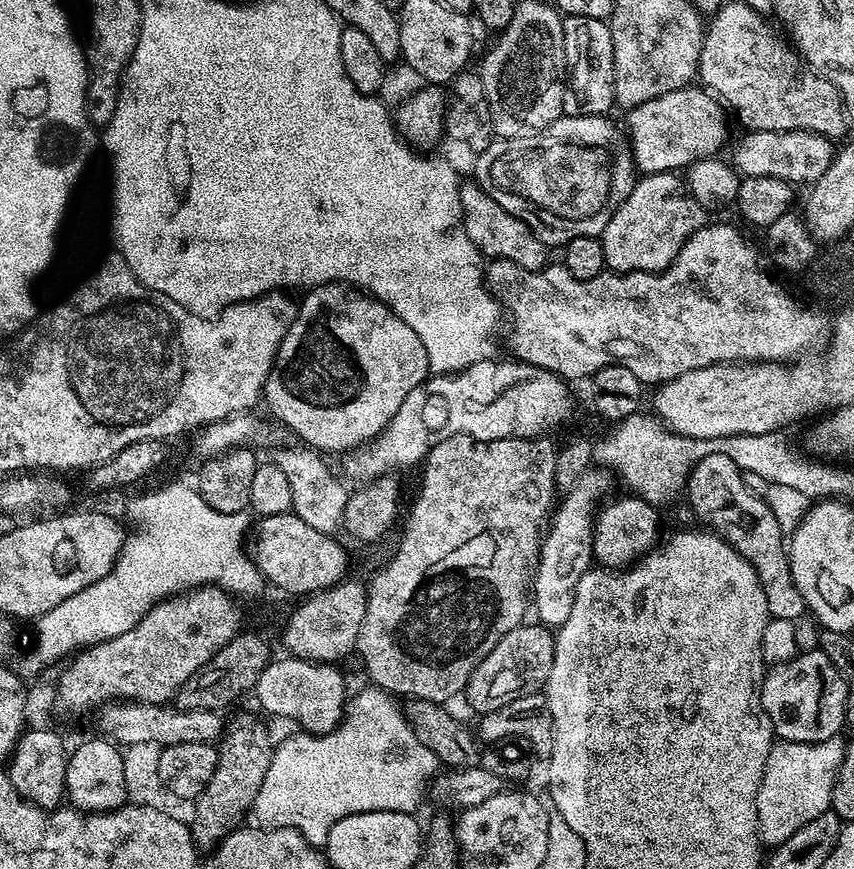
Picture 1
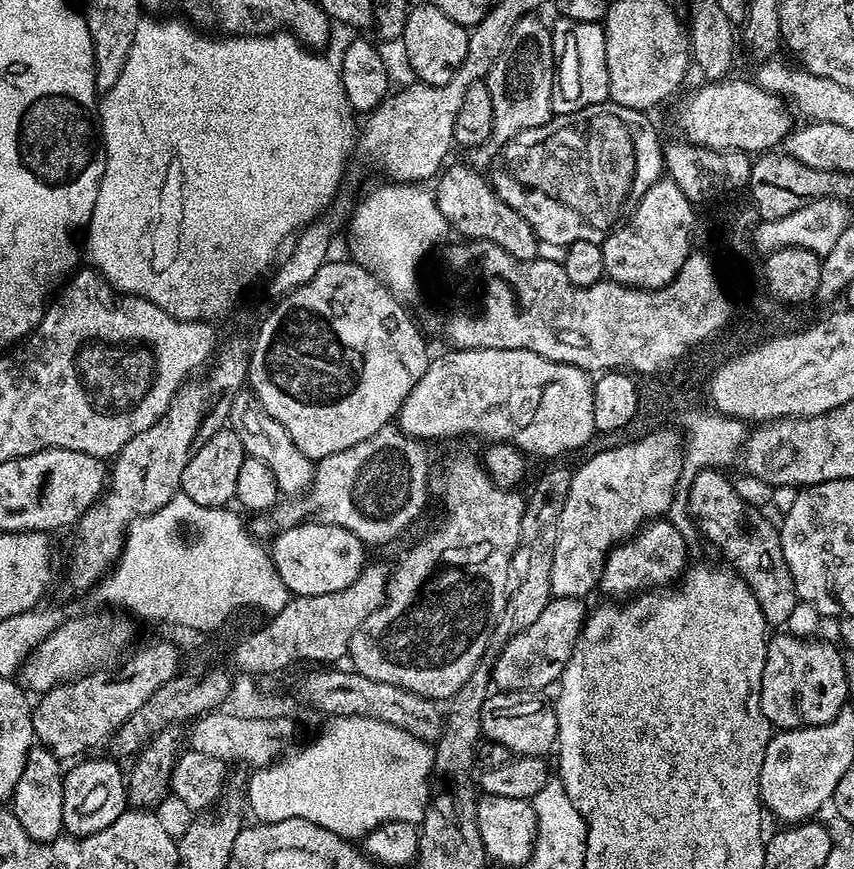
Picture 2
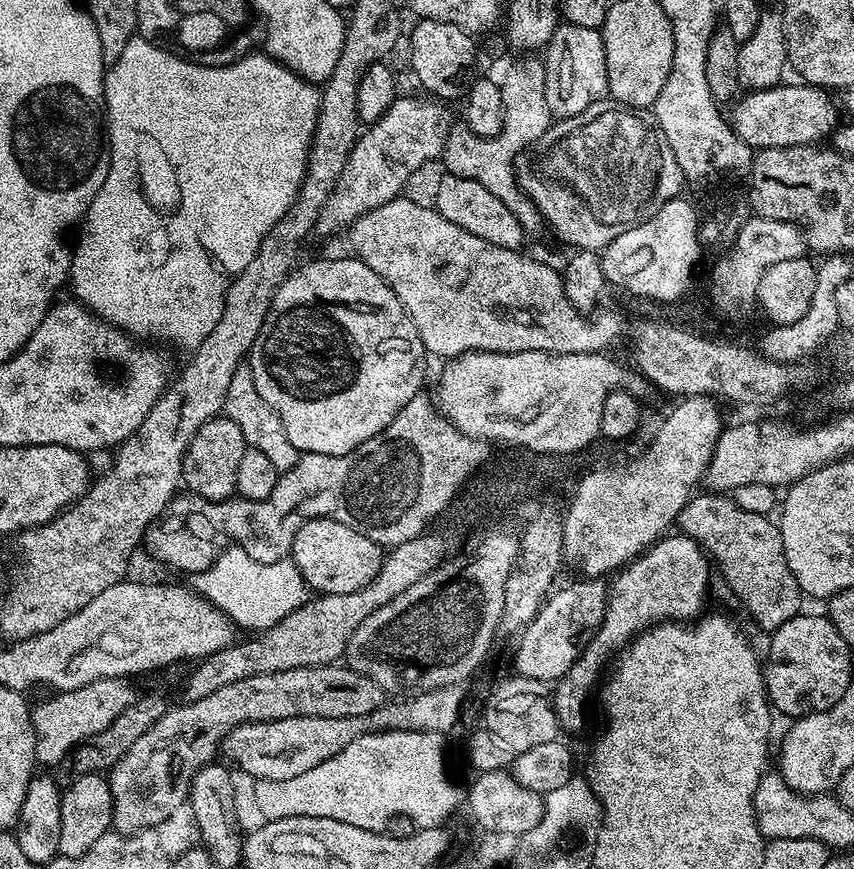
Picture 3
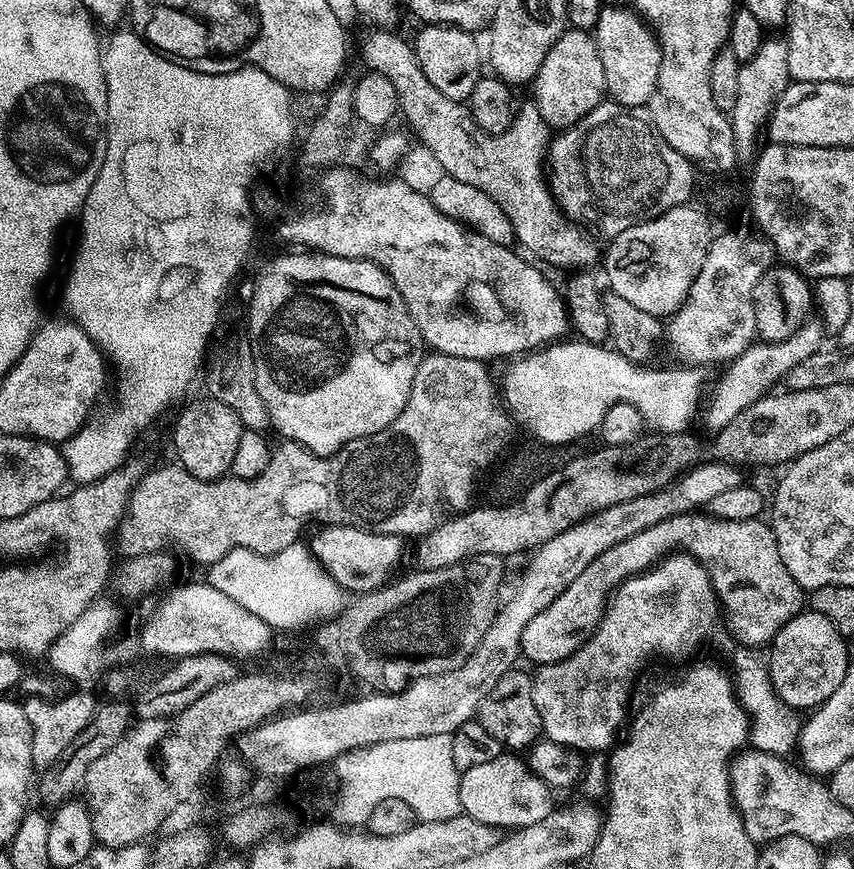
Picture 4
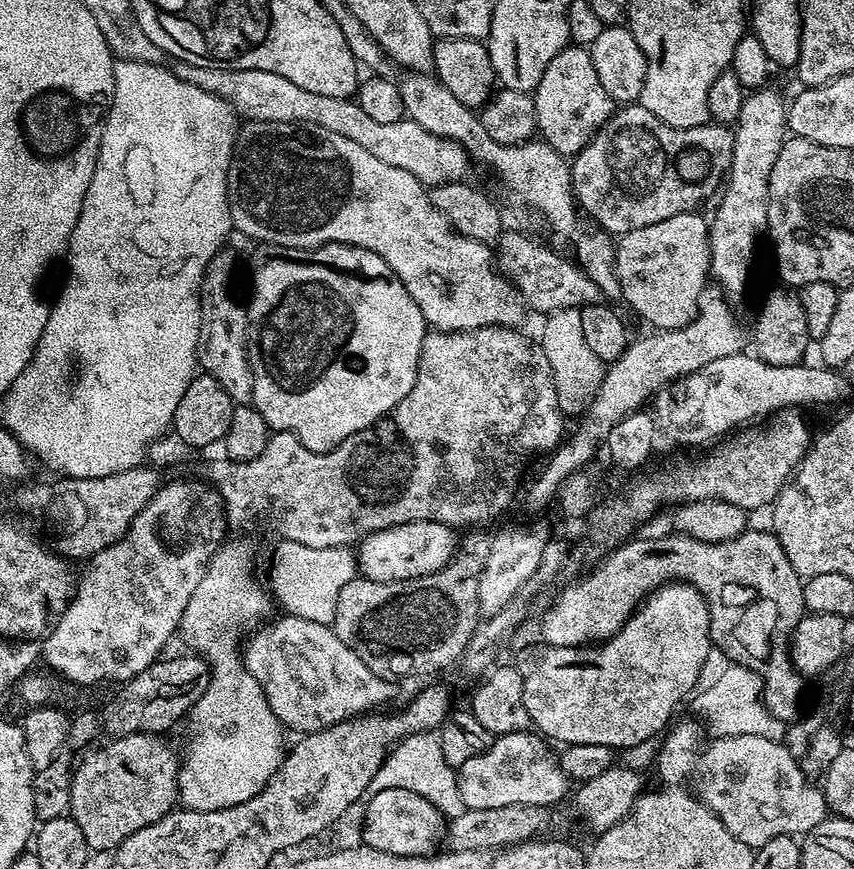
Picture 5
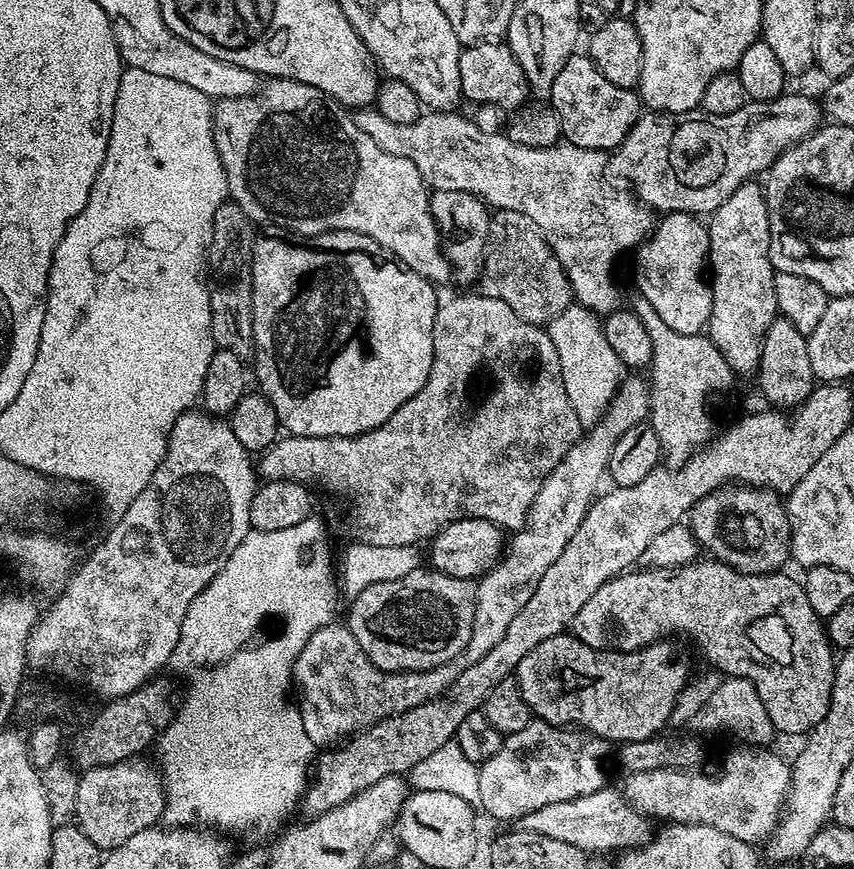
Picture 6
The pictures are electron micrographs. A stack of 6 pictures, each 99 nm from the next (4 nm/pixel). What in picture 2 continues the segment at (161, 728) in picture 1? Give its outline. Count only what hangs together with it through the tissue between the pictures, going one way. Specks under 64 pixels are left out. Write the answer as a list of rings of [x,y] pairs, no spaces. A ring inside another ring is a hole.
[[[217,710],[199,717],[192,726],[192,744],[190,746],[193,751],[227,761],[232,766],[234,764],[253,764],[251,767],[257,770],[274,764],[289,751],[290,748],[288,747],[291,746],[292,739],[296,736],[296,726],[298,727],[298,724],[295,719],[287,717],[278,717],[273,720],[266,718],[247,719],[224,714]]]

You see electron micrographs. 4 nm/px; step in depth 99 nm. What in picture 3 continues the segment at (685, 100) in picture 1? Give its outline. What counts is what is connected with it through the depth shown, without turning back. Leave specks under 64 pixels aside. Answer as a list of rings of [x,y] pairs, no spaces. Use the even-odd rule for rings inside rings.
[[[795,82],[796,84],[781,83],[774,88],[763,88],[757,92],[749,91],[747,94],[741,95],[739,99],[731,105],[732,116],[730,112],[730,123],[732,128],[738,134],[738,138],[742,142],[749,144],[752,149],[759,150],[761,148],[789,148],[790,146],[798,146],[806,144],[815,145],[825,136],[831,137],[838,127],[836,121],[836,108],[838,112],[838,104],[831,100],[829,93],[823,88],[818,88],[814,84],[805,84],[803,82]]]

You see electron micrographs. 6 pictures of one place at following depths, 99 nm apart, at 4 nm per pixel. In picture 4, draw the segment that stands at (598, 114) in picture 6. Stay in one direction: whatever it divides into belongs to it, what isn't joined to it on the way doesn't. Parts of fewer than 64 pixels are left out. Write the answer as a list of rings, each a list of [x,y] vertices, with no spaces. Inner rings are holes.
[[[568,28],[557,38],[554,46],[542,58],[542,66],[534,81],[536,109],[548,124],[549,129],[563,130],[574,128],[582,118],[597,111],[600,103],[606,100],[602,58],[598,58],[596,37],[592,32]]]

